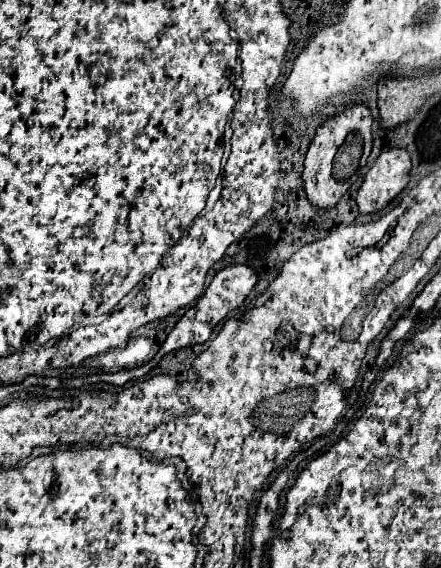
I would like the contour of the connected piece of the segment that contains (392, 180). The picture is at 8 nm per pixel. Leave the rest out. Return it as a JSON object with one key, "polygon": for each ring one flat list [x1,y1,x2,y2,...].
{"polygon":[[404,148,384,150,366,172,364,182,358,188,356,204,360,214,374,214,386,208,388,202,394,200,408,184,410,168,410,156]]}

